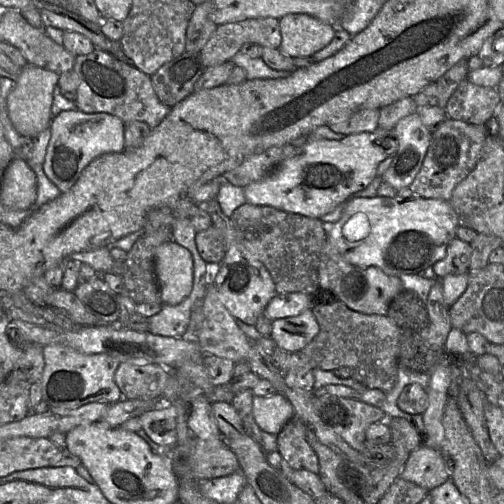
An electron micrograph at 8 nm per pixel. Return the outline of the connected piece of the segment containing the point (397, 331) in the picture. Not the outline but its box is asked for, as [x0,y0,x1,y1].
[300,298,401,392]

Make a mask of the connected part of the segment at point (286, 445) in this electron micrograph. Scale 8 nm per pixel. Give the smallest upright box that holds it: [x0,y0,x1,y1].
[277,416,319,472]

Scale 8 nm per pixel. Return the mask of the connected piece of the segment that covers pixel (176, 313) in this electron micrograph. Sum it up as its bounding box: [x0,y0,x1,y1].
[148,251,206,338]

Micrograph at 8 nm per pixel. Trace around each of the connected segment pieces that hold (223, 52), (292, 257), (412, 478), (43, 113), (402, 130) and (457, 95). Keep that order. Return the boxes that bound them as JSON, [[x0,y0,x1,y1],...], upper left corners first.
[[199,18,281,68],[230,203,328,295],[399,442,451,491],[7,64,59,138],[383,112,432,191],[445,79,499,125]]

